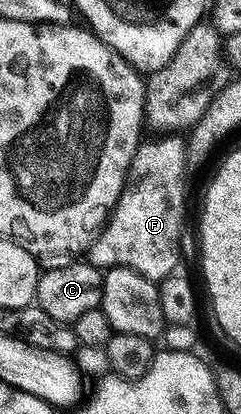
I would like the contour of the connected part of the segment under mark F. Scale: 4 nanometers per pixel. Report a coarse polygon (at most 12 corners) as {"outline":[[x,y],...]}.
{"outline":[[142,140],[88,264],[178,272],[189,147]]}

